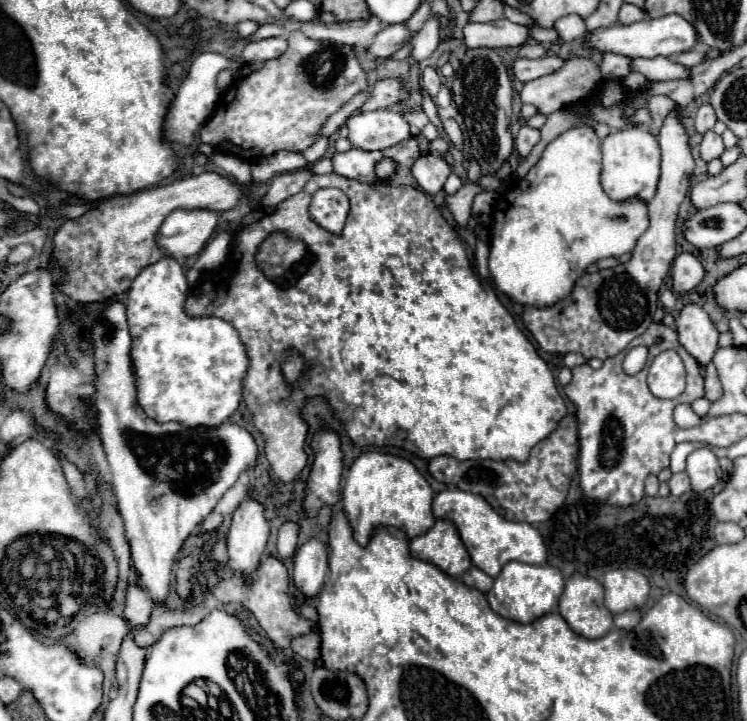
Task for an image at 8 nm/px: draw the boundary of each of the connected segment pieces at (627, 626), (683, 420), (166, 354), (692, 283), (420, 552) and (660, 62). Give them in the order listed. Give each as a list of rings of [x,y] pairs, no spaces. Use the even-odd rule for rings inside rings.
[[[626,611],[620,615],[614,615],[614,625],[624,631],[632,631],[640,621],[640,611]]]
[[[678,405],[676,411],[674,411],[674,421],[680,425],[680,427],[694,427],[700,423],[698,417],[688,417],[686,413],[686,405]]]
[[[162,257],[158,263],[140,271],[128,291],[126,315],[132,335],[132,363],[138,381],[138,403],[158,423],[178,421],[186,427],[216,427],[226,421],[242,401],[242,379],[248,369],[246,349],[238,339],[236,329],[216,317],[188,317],[184,301],[190,287],[186,281],[184,265],[176,259]]]
[[[680,253],[672,263],[672,283],[676,293],[692,291],[702,281],[704,275],[705,270],[701,262],[690,253]]]
[[[438,519],[430,531],[410,543],[412,555],[424,559],[452,577],[460,577],[470,565],[470,555],[450,519]]]
[[[654,57],[654,59],[632,59],[630,69],[642,73],[648,81],[670,81],[688,77],[688,67],[680,63],[672,63],[670,57]]]

